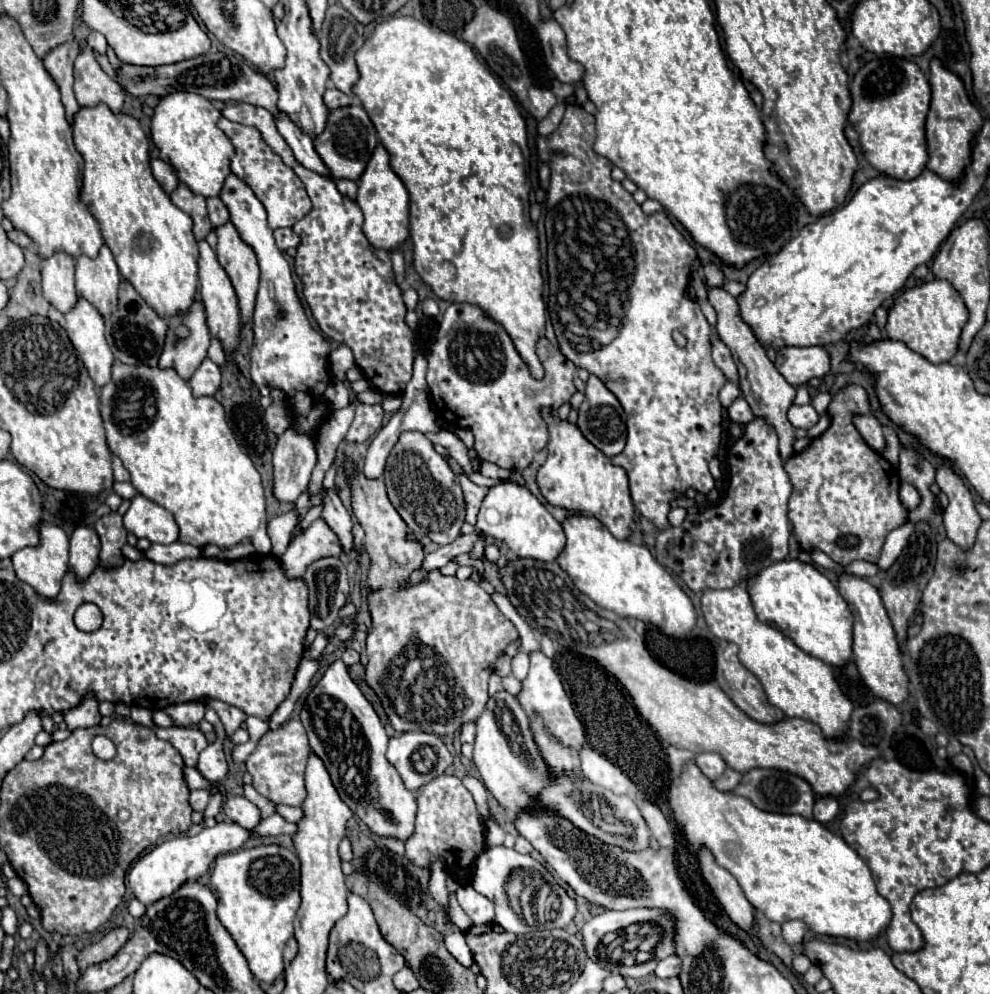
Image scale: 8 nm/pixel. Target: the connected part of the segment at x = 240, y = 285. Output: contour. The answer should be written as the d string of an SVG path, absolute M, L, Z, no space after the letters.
M230 219L224 225L216 227L214 233L218 237L218 247L216 247L218 261L236 289L242 323L248 323L252 319L254 299L260 279L258 259L254 255L254 249L242 241L238 229L234 227L234 223L230 223Z

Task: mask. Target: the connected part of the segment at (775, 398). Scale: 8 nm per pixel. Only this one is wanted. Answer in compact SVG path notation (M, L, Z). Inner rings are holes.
M706 287L706 289L708 289L708 303L714 307L714 311L718 315L716 333L728 345L728 349L732 351L734 363L738 367L742 395L750 403L754 415L764 417L770 425L774 425L774 429L780 437L780 455L782 455L782 459L788 459L790 455L794 455L794 449L792 449L794 427L786 419L786 411L794 401L796 389L792 385L788 385L786 379L776 371L774 363L766 357L766 351L764 351L762 343L758 343L758 339L754 339L754 331L750 331L750 327L746 327L746 323L742 323L742 319L738 319L738 301L736 301L736 297L732 297L724 287Z

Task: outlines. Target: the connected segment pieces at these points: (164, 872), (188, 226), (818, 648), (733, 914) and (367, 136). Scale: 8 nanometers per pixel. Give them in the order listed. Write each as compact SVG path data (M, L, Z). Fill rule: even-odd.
M216 823L214 827L202 829L198 835L188 837L180 835L174 839L166 839L154 849L150 849L146 855L142 855L128 871L128 883L134 891L134 895L144 903L150 905L166 895L172 895L184 881L188 879L200 879L208 873L212 861L220 853L230 853L242 849L242 845L250 839L250 831L244 827L238 827L238 823Z
M98 103L94 107L80 107L80 111L74 113L72 133L74 145L84 157L84 185L80 197L88 211L96 217L102 237L114 253L122 277L134 285L134 289L146 299L150 307L158 311L158 315L170 317L178 311L186 311L198 293L198 245L192 233L192 219L170 201L170 197L154 179L150 171L148 137L140 123L132 115L114 113L104 103Z
M782 559L758 571L746 581L754 611L762 623L778 627L804 653L828 665L844 665L852 657L852 613L836 585L814 565L798 559Z
M704 849L700 851L700 867L702 867L702 875L704 875L706 883L714 891L716 899L720 901L720 905L724 907L724 911L732 919L732 923L736 923L740 929L750 931L752 923L754 923L754 913L752 913L752 905L744 897L738 881L726 869L716 865L714 857Z
M360 105L332 109L328 113L326 129L322 131L322 135L316 135L316 139L314 139L314 149L318 151L320 159L326 163L326 167L330 169L334 179L354 179L354 181L362 175L376 145L378 145L376 129L372 125L370 117L366 115L364 107L360 107Z

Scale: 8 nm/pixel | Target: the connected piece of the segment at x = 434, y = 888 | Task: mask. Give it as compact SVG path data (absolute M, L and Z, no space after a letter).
M438 860L432 866L432 871L430 873L430 881L428 884L428 889L431 892L434 900L442 909L448 909L448 892L446 879L444 876L447 876L445 865L442 861Z

